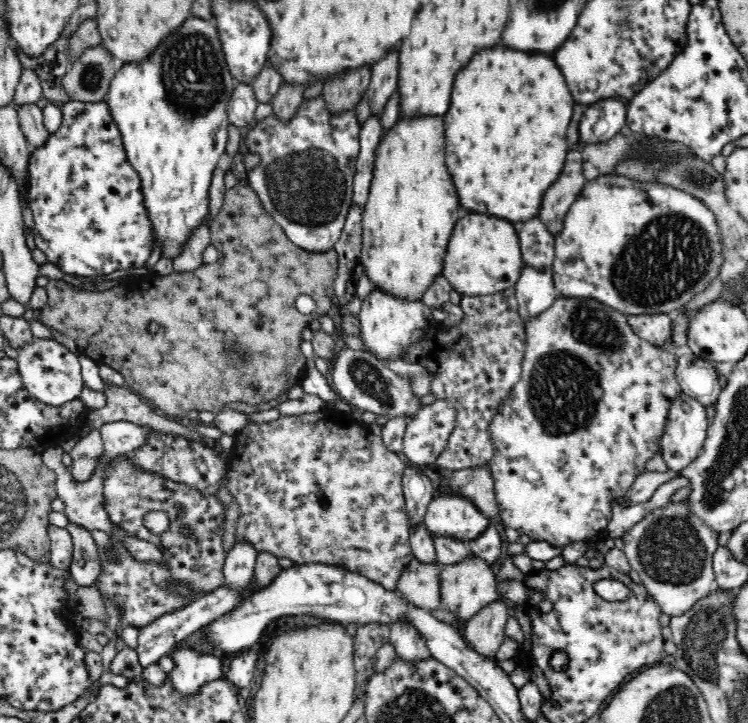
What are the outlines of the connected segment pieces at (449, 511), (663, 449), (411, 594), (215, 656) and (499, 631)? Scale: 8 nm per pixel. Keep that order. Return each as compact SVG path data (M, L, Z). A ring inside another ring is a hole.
M444 485L434 492L424 520L432 538L452 537L466 544L484 533L491 523L468 497L456 495Z
M680 393L670 405L668 416L658 443L660 454L668 470L676 472L676 477L681 476L681 470L690 466L690 463L699 455L707 437L708 416L706 407L700 401Z
M414 557L398 578L396 591L408 603L421 609L441 607L440 563L422 563Z
M184 647L170 655L175 667L169 672L181 696L196 696L202 686L222 678L220 653L204 654Z
M500 594L498 600L487 604L461 626L463 637L480 655L494 657L506 635L508 603Z

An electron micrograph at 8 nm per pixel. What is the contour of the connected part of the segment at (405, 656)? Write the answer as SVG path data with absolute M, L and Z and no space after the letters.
M408 621L393 622L390 627L390 644L394 646L397 658L410 663L420 662L431 656L426 643L420 633Z

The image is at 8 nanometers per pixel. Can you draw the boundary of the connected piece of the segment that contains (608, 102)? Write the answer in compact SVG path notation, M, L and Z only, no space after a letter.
M610 97L586 106L578 124L583 144L604 142L626 130L627 105L618 97Z

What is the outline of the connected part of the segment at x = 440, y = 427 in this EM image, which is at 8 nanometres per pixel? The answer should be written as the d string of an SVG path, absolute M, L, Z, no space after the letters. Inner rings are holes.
M436 400L418 409L417 415L407 420L402 453L405 461L416 467L436 469L435 458L445 449L451 430L455 427L455 400Z

